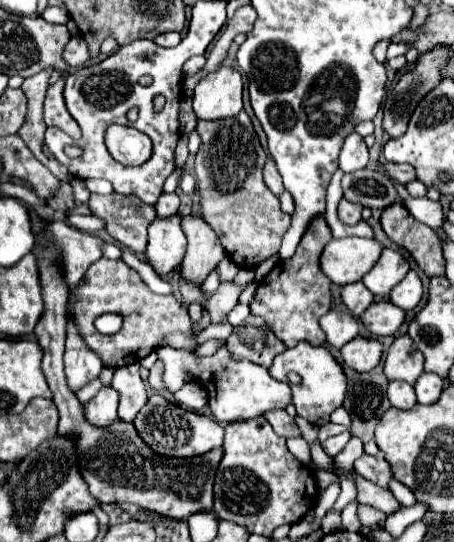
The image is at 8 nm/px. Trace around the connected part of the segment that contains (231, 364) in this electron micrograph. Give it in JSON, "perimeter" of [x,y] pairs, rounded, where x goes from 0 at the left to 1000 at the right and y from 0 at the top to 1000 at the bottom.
{"perimeter":[[[361,640],[348,648],[348,662],[361,670],[361,707],[374,725],[401,718],[414,696],[441,707],[458,721],[458,751],[476,777],[515,780],[524,773],[559,773],[604,755],[630,755],[643,744],[639,710],[608,703],[586,677],[564,673],[546,662],[520,666],[498,640],[476,644],[463,659],[436,659],[427,644]]]}

